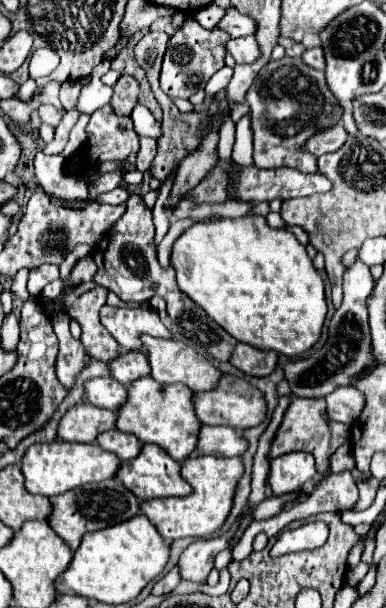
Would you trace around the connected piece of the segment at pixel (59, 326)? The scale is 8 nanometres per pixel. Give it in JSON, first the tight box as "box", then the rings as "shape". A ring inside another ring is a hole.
{"box":[51,314,89,388],"shape":[[[55,314],[51,318],[51,322],[53,322],[53,330],[59,338],[59,354],[57,354],[57,362],[55,362],[57,380],[65,388],[71,388],[75,382],[75,376],[83,370],[89,356],[85,356],[81,342],[75,340],[69,332],[69,316]]]}

